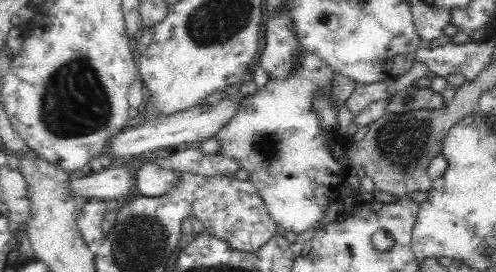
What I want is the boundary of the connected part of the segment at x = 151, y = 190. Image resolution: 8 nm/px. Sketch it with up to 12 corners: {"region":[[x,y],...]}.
{"region":[[137,163],[135,189],[157,199],[179,181],[162,163]]}

